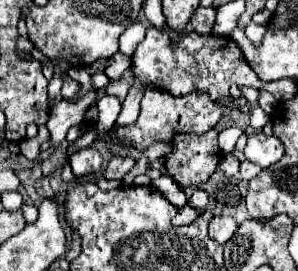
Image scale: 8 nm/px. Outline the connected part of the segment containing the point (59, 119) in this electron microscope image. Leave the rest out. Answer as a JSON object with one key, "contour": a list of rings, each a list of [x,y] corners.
{"contour":[[[67,73],[67,75],[81,83],[81,93],[83,95],[79,95],[77,99],[63,99],[53,107],[51,117],[47,121],[47,127],[49,127],[49,133],[51,133],[51,139],[49,139],[51,145],[59,145],[61,141],[65,141],[67,131],[73,125],[83,123],[85,113],[97,101],[97,91],[89,83],[87,73]]]}

